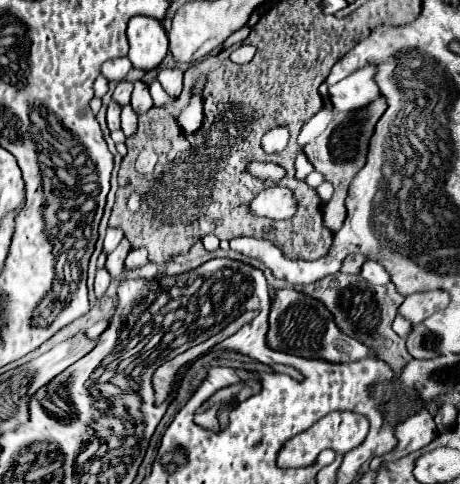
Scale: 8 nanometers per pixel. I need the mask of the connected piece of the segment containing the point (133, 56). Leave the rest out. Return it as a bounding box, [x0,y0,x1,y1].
[127,17,167,71]

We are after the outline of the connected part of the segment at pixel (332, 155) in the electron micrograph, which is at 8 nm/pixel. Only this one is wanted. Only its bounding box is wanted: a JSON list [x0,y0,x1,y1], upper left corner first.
[303,97,385,231]

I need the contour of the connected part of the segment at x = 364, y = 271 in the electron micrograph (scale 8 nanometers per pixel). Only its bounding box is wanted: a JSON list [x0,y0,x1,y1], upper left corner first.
[361,259,391,285]

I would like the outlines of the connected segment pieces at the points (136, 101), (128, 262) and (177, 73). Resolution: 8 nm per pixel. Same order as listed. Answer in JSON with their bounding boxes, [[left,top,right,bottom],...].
[[131,81,153,115],[125,247,149,269],[159,67,183,97]]

